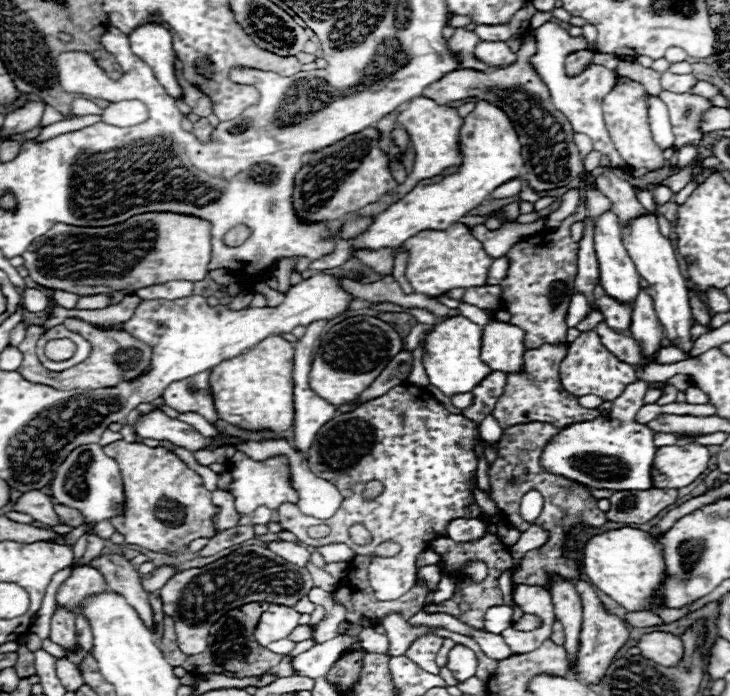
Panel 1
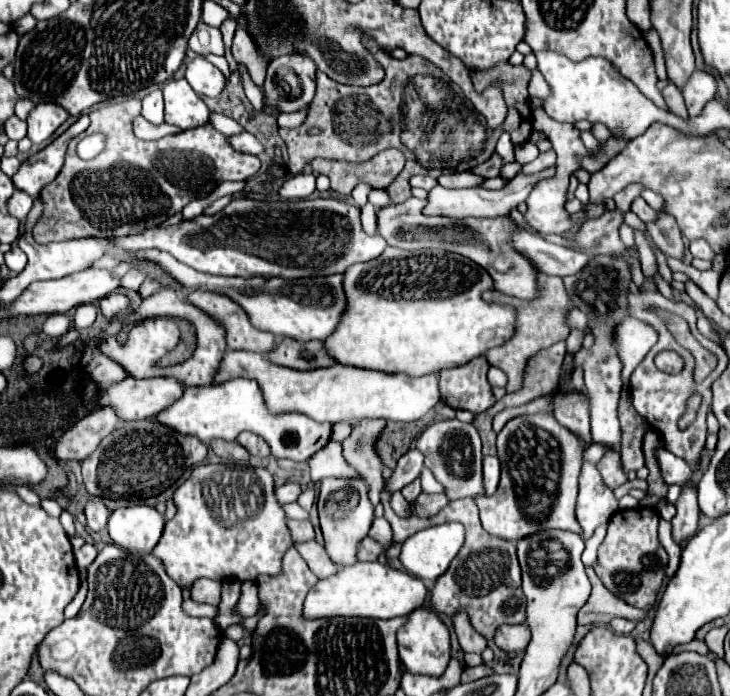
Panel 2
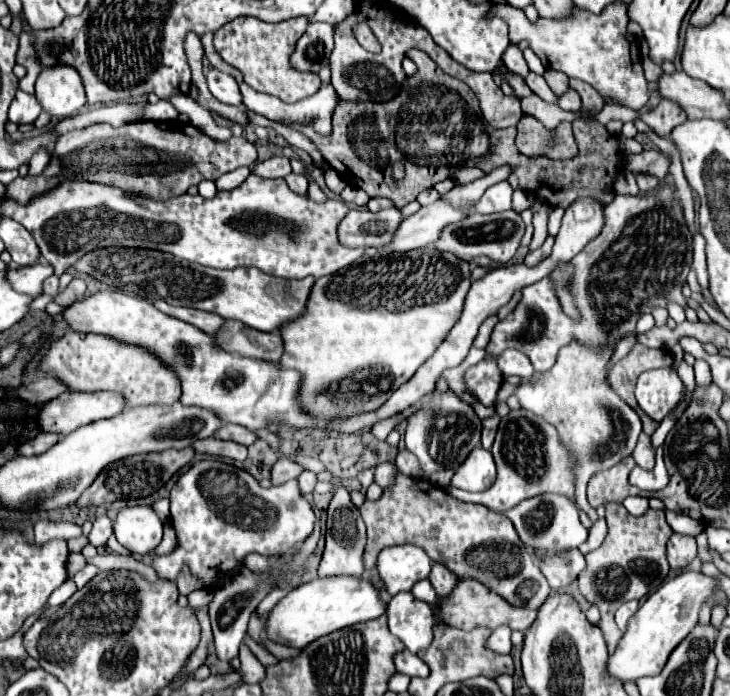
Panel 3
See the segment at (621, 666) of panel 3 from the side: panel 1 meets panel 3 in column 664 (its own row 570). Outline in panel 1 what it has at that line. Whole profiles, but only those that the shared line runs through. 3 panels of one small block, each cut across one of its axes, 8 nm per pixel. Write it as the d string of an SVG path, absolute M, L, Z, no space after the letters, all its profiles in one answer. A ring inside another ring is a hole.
M628 526L606 530L602 534L590 536L584 542L582 552L584 552L582 558L584 574L596 588L600 588L612 600L616 600L622 608L626 608L628 612L640 612L648 608L654 608L654 612L660 610L652 602L652 596L664 578L664 560L662 548L652 534Z

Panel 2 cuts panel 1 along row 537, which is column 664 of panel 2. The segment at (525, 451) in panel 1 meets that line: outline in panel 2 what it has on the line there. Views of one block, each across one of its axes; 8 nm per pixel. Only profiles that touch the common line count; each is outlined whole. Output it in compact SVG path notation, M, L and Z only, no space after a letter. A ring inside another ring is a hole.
M654 508L618 510L608 522L608 534L598 548L594 570L598 578L624 602L636 608L652 608L664 582L668 554L658 540L660 516Z

